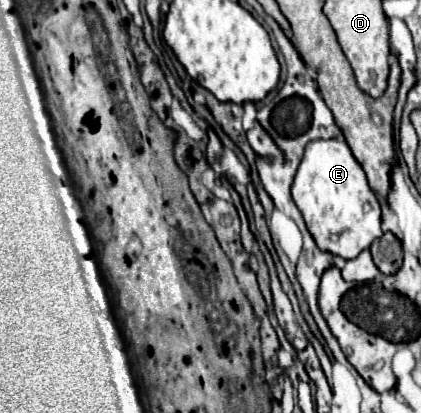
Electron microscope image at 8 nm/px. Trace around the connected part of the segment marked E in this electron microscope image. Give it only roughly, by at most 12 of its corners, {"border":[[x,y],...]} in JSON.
{"border":[[312,140],[292,198],[322,252],[382,236],[380,202],[346,142]]}

